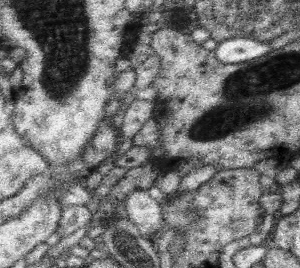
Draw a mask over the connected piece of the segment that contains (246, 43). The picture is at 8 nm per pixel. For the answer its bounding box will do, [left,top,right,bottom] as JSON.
[214,38,271,64]

